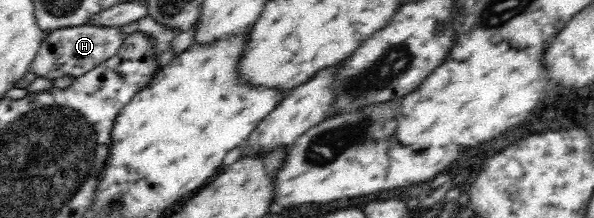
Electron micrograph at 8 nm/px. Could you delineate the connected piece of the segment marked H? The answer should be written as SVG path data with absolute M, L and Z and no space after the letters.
M90 24L53 30L48 32L46 40L42 42L34 62L30 64L29 72L49 80L64 75L72 75L76 78L114 56L122 46L124 39L121 26Z

